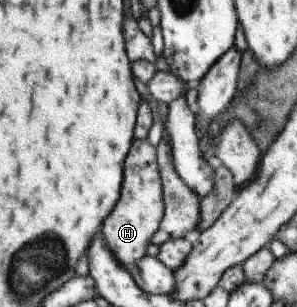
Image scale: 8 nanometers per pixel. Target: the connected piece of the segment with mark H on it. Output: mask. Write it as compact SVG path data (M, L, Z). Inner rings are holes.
M133 139L124 158L122 183L114 209L104 219L99 234L114 259L127 268L146 256L150 239L159 228L163 215L161 180L156 151L146 139Z

